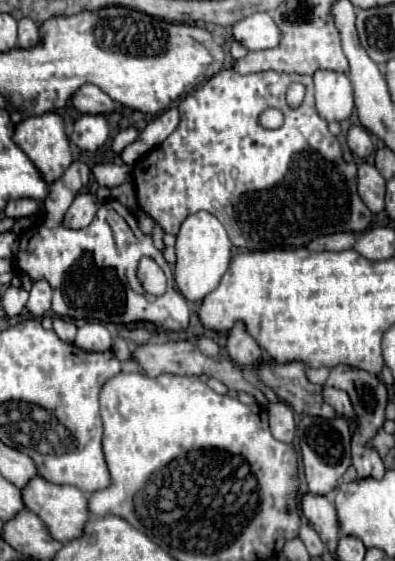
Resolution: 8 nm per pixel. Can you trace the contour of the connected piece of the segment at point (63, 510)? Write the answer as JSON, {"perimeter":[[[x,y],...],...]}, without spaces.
{"perimeter":[[[33,476],[27,482],[27,486],[21,488],[21,498],[23,498],[23,504],[43,520],[51,538],[55,538],[59,542],[67,542],[67,540],[73,540],[75,536],[79,536],[79,532],[83,532],[83,524],[89,520],[87,498],[75,486],[57,486],[57,484],[45,482],[39,476]]]}

